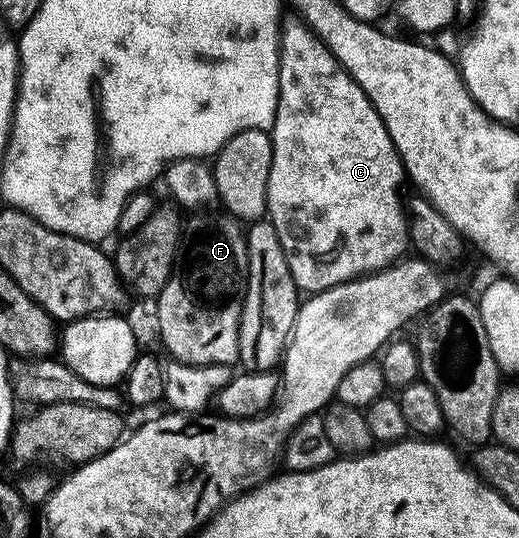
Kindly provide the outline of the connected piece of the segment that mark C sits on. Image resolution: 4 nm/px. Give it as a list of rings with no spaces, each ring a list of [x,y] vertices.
[[[301,19],[287,21],[279,29],[281,62],[279,63],[279,87],[277,88],[277,114],[271,126],[273,158],[267,183],[267,199],[269,200],[267,217],[273,222],[275,231],[279,235],[279,243],[283,247],[289,270],[298,290],[305,292],[306,289],[306,294],[312,295],[341,285],[344,281],[352,281],[366,271],[380,271],[406,256],[405,248],[408,250],[411,245],[409,240],[410,218],[407,216],[407,205],[401,202],[401,184],[406,184],[407,174],[383,119],[375,111],[375,107],[369,102],[367,95],[359,87],[359,83],[355,83],[352,75],[337,62],[333,52],[322,43],[305,21]]]

